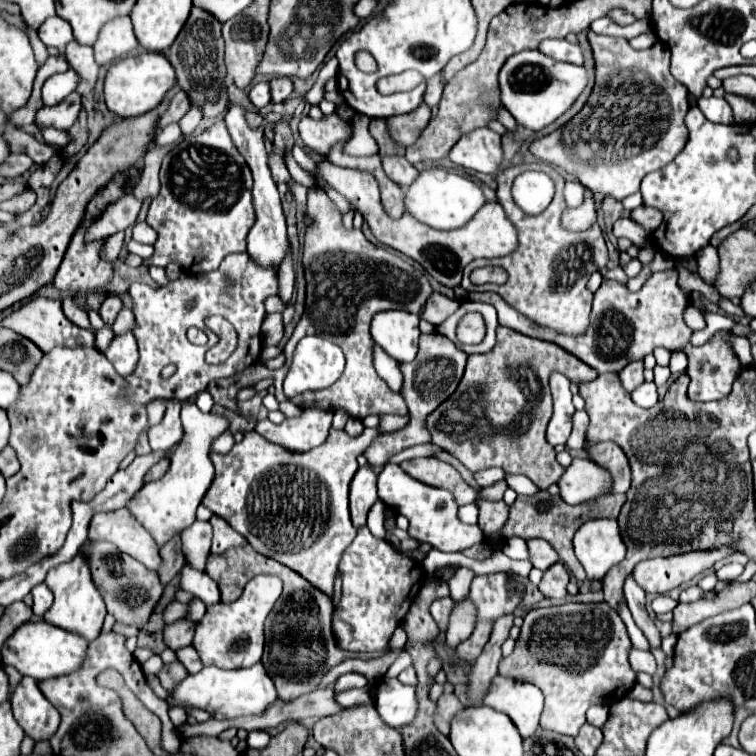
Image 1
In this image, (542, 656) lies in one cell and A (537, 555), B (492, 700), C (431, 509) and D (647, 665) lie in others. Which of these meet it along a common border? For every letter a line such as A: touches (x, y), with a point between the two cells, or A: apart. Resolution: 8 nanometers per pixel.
A: apart
B: touches (531, 684)
C: apart
D: touches (629, 661)

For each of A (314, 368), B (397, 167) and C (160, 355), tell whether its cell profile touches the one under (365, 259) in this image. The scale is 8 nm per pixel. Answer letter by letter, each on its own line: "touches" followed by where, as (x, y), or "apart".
A: touches (291, 364)
B: apart
C: touches (231, 376)

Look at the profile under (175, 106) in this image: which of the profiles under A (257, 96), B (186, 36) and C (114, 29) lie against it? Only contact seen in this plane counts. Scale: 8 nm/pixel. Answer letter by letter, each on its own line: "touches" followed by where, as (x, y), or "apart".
A: apart
B: touches (186, 96)
C: apart

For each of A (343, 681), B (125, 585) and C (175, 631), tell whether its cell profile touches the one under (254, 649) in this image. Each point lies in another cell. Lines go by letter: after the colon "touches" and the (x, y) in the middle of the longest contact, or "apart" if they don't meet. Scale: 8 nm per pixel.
A: apart
B: apart
C: touches (194, 634)

